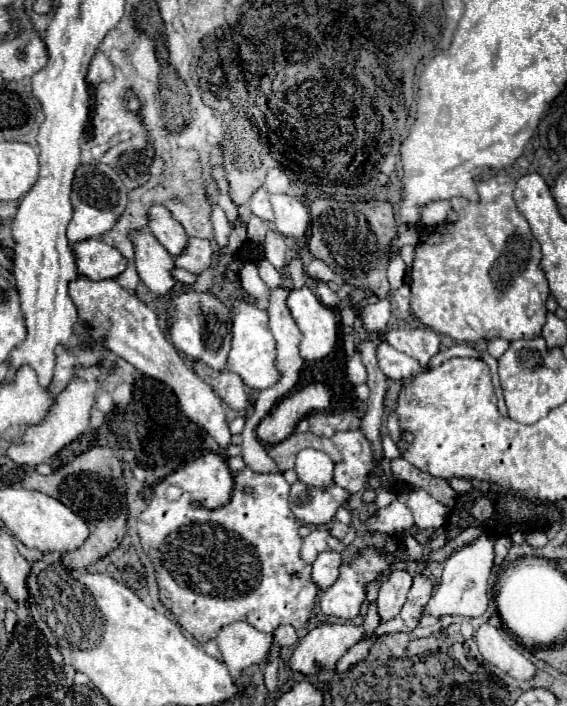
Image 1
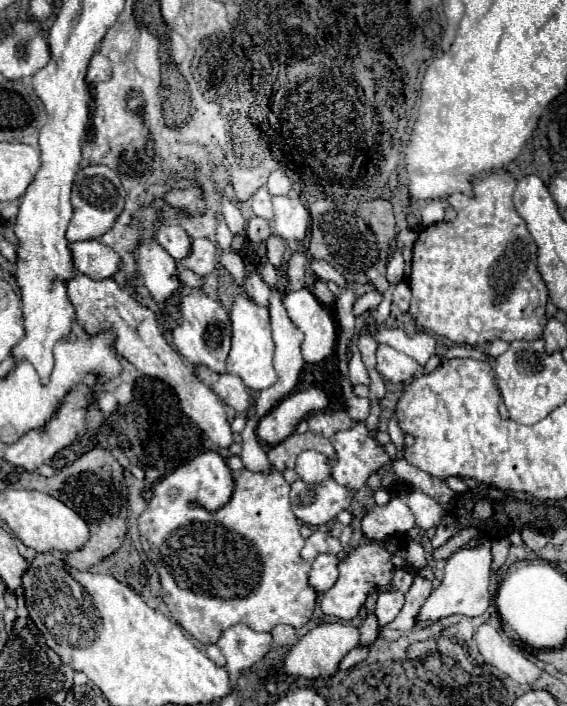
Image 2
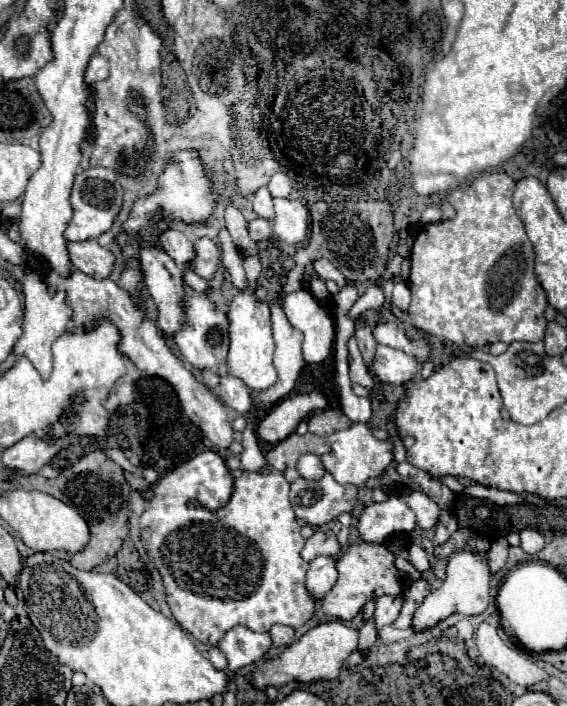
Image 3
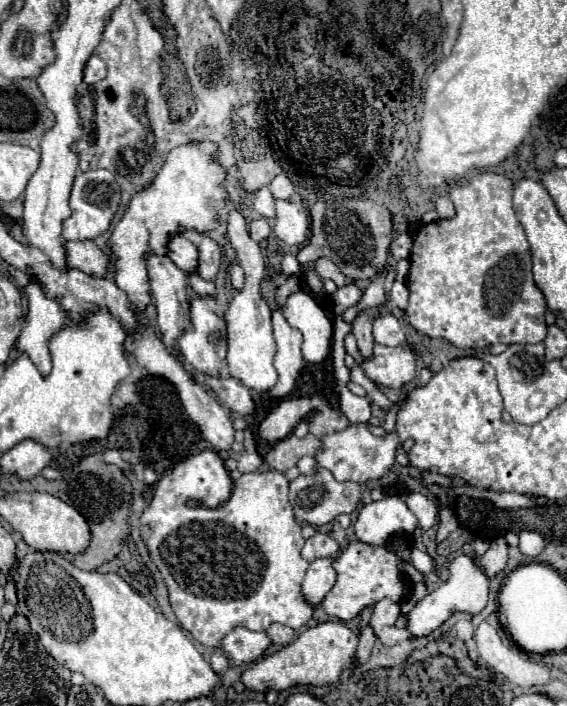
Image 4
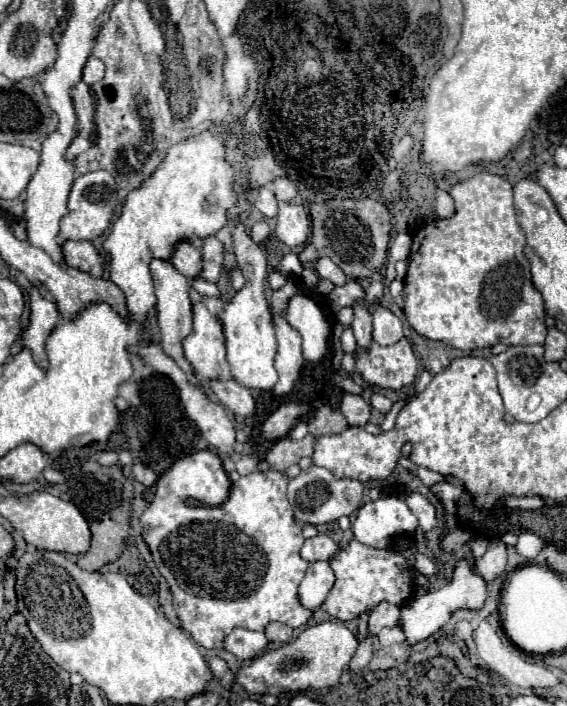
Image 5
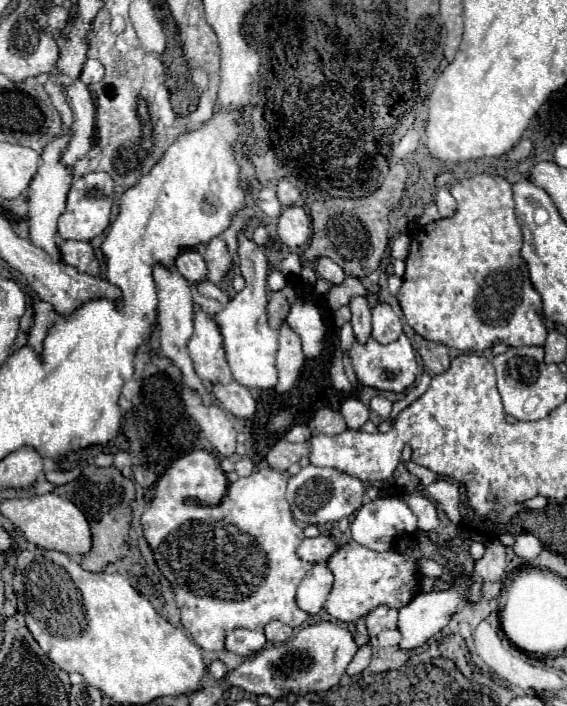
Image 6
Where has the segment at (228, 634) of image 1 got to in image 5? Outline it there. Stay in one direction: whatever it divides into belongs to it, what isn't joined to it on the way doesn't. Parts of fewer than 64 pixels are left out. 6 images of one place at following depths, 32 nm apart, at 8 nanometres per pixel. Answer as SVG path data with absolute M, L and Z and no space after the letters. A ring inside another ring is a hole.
M234 628L224 640L224 648L240 660L250 660L258 656L260 652L264 652L266 646L268 640L264 632L252 632L246 628Z

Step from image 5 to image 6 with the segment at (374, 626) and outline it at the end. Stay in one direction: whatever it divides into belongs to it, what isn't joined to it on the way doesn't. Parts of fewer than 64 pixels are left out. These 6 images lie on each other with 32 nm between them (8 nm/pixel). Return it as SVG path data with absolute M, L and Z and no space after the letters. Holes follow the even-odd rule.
M378 606L374 608L368 616L366 616L366 628L368 628L368 636L378 636L382 630L386 628L396 628L396 620L398 620L398 612L394 608L388 606Z

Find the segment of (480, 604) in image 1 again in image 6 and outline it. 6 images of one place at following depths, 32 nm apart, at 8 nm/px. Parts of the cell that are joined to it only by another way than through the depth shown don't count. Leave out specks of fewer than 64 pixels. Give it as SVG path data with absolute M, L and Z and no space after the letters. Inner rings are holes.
M458 576L456 584L450 590L444 590L444 592L436 592L434 590L434 592L428 592L428 594L418 594L408 606L398 610L398 630L402 634L402 640L398 644L400 650L414 650L414 648L426 644L444 626L448 626L452 614L456 612L458 604L464 598L470 600L470 602L476 602L476 600L480 600L480 596L482 596L482 584L470 580L468 576Z

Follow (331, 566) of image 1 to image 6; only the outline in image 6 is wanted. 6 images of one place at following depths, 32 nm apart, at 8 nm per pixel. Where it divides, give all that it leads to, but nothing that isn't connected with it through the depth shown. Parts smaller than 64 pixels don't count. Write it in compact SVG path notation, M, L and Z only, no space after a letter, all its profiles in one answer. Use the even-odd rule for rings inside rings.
M326 562L314 564L312 570L306 574L306 578L298 586L298 592L296 592L298 608L308 612L310 616L316 616L322 610L332 590L332 582L334 582L334 576L328 570Z

